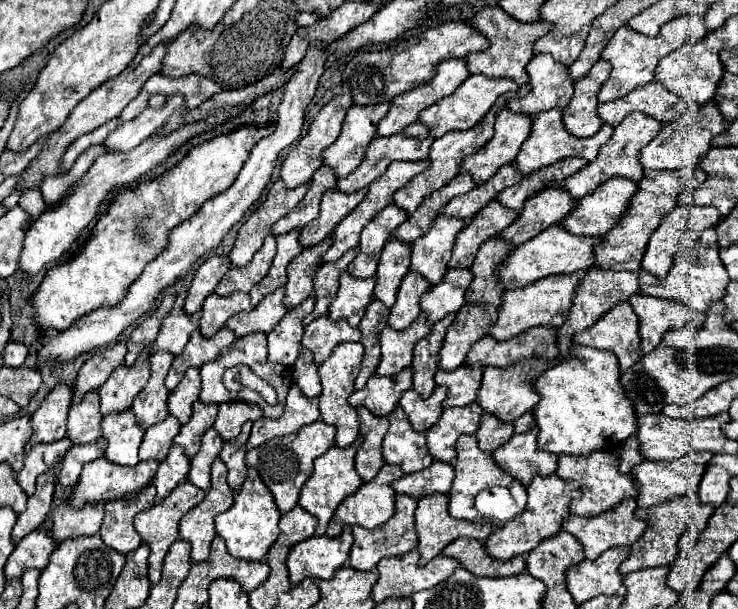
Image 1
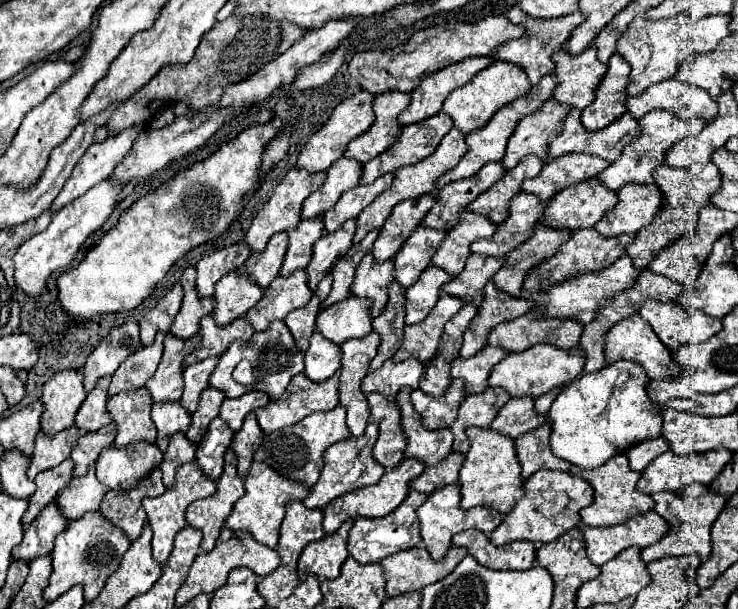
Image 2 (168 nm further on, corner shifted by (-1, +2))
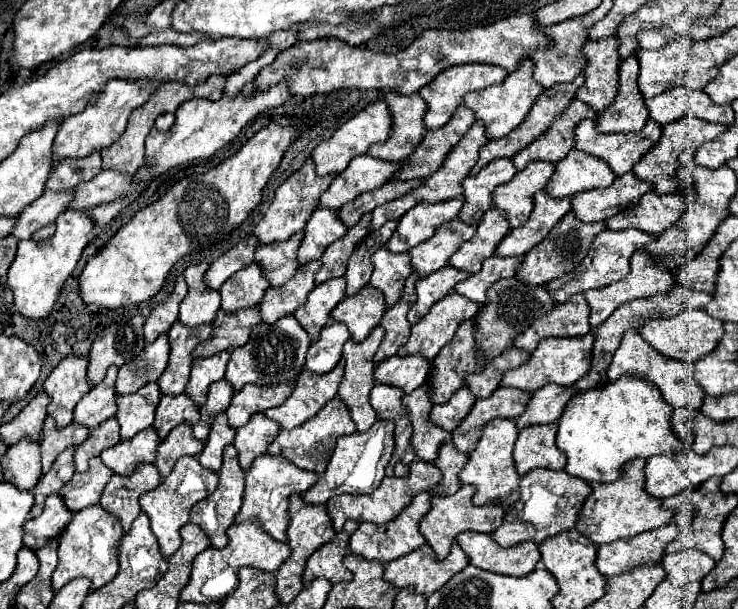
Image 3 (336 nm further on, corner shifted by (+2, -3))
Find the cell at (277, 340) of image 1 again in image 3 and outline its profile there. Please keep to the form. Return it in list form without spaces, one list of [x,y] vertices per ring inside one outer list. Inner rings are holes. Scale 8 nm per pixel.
[[[337,277],[337,279],[329,279],[321,285],[317,285],[311,293],[305,305],[301,305],[293,315],[295,319],[301,323],[301,327],[305,327],[305,331],[311,335],[311,341],[315,343],[319,339],[321,329],[325,327],[333,307],[345,297],[345,279]]]

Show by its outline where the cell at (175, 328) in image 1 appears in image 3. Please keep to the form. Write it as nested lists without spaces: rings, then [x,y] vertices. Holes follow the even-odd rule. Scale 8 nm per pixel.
[[[197,263],[197,265],[189,265],[183,273],[187,279],[187,285],[189,285],[189,293],[181,301],[179,319],[181,319],[181,323],[185,323],[189,327],[213,323],[213,319],[221,307],[219,291],[213,291],[203,283],[203,275],[207,269],[209,269],[209,263]]]

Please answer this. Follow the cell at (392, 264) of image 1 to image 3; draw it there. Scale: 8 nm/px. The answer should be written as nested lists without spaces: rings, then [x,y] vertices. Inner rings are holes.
[[[453,219],[445,223],[445,227],[437,231],[437,235],[433,235],[425,243],[419,243],[409,251],[413,269],[421,277],[427,277],[437,269],[445,267],[451,255],[475,235],[475,229],[477,229],[475,225],[465,225],[461,219]]]

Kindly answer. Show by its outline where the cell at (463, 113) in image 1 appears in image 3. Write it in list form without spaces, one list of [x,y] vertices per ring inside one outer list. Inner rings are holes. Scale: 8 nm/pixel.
[[[523,59],[521,67],[517,67],[515,73],[509,73],[505,83],[465,95],[465,107],[471,107],[477,115],[477,119],[485,121],[485,129],[491,139],[501,139],[501,137],[509,135],[513,129],[517,129],[523,123],[523,119],[527,117],[527,113],[533,107],[533,103],[537,101],[537,97],[543,93],[543,87],[533,79],[533,67],[535,65],[531,59]]]

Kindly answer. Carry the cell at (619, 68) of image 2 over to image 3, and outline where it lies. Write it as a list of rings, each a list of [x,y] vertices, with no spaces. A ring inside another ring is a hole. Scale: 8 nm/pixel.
[[[635,55],[625,59],[619,69],[619,95],[615,103],[599,113],[597,127],[601,133],[639,133],[647,119],[649,111],[645,107],[643,95],[637,85],[637,75],[639,75],[639,61]]]

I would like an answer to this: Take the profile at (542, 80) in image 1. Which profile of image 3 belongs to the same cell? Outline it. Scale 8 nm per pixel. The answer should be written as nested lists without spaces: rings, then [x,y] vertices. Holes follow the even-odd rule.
[[[607,37],[589,41],[583,51],[587,57],[587,69],[585,73],[585,85],[577,93],[577,97],[593,107],[595,111],[605,111],[619,91],[619,39]]]

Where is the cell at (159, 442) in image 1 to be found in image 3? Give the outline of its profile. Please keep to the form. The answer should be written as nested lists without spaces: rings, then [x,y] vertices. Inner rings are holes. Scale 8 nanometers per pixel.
[[[181,393],[181,395],[163,395],[161,397],[161,403],[157,407],[157,413],[155,413],[155,423],[153,427],[157,429],[159,437],[165,439],[169,435],[169,431],[181,423],[197,423],[199,419],[199,407],[197,403]]]

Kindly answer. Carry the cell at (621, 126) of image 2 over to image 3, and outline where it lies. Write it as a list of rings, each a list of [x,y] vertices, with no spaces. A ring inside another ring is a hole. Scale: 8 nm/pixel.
[[[585,119],[585,121],[581,121],[581,123],[577,125],[577,129],[575,129],[575,149],[581,149],[581,151],[585,151],[585,153],[589,153],[589,155],[595,155],[595,157],[607,161],[615,175],[625,175],[625,173],[629,173],[629,171],[633,169],[635,163],[639,163],[639,159],[641,159],[653,145],[657,145],[659,133],[661,133],[659,127],[661,127],[661,125],[659,125],[657,121],[649,119],[647,125],[645,125],[645,129],[643,129],[641,133],[637,133],[637,135],[625,135],[625,133],[607,135],[607,133],[597,131],[595,121]]]

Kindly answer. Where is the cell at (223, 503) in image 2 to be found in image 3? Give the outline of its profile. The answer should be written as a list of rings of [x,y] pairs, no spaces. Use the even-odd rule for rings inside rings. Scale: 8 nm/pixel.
[[[227,445],[225,453],[223,453],[223,467],[219,471],[219,487],[191,509],[191,523],[199,525],[209,535],[211,545],[217,549],[223,549],[229,541],[227,529],[229,529],[229,525],[233,525],[233,519],[241,509],[243,489],[245,489],[245,471],[237,463],[237,449],[233,445]]]

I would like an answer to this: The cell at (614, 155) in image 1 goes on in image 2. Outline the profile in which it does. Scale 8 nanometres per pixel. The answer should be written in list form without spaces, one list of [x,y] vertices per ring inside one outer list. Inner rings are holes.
[[[656,110],[656,112],[648,112],[644,118],[638,120],[638,136],[624,146],[620,158],[616,162],[612,162],[604,172],[596,174],[596,178],[608,186],[608,190],[618,190],[624,184],[636,182],[636,184],[652,184],[652,172],[656,166],[662,164],[664,160],[664,152],[668,150],[668,146],[672,146],[676,140],[688,136],[688,134],[700,134],[700,130],[704,128],[704,120],[702,118],[692,118],[692,120],[680,120],[674,114],[670,114],[668,110]]]

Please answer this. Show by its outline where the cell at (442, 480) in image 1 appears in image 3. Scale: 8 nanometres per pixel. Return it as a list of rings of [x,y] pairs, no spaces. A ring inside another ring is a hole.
[[[447,441],[447,443],[441,447],[435,465],[441,469],[443,481],[433,489],[433,495],[453,495],[453,493],[461,487],[459,473],[461,473],[461,469],[465,467],[467,459],[469,459],[469,457],[467,457],[465,453],[457,451],[451,441]]]

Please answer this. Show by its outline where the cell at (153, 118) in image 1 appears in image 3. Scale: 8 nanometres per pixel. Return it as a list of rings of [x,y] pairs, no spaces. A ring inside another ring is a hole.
[[[45,191],[39,199],[29,203],[19,215],[17,223],[11,229],[11,235],[17,239],[31,239],[31,235],[53,223],[61,211],[65,211],[67,203],[73,199],[73,191],[63,191],[63,193],[53,193]]]

